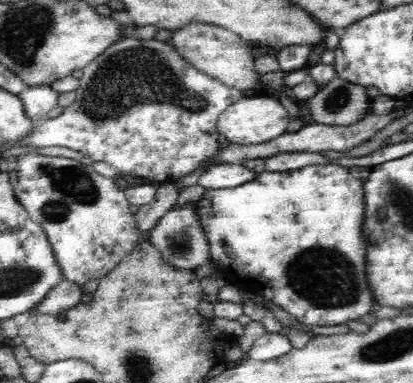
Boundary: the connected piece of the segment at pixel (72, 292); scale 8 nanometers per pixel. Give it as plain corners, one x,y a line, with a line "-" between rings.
65,278
61,279
55,288
48,292
46,298
31,310
31,313
59,313
73,308
77,303
81,304
81,287
83,285
75,284

